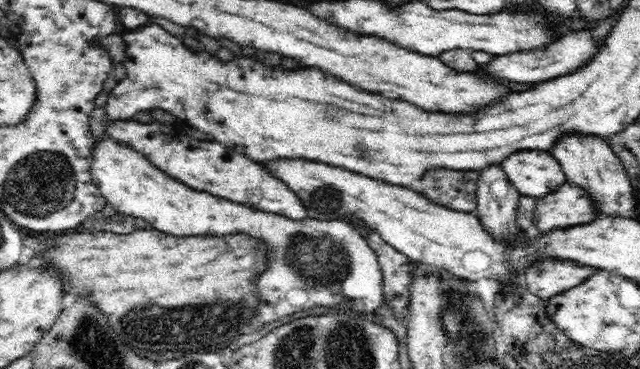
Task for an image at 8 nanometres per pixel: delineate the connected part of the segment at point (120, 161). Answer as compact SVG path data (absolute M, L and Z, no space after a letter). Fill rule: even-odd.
M108 134L98 142L93 152L91 162L91 178L101 191L101 194L121 214L144 218L165 234L173 236L197 236L197 234L211 234L211 236L225 236L225 234L249 234L257 240L263 240L269 248L267 268L257 279L256 293L260 298L257 305L257 316L251 318L253 328L261 328L265 324L275 322L277 318L285 318L287 314L307 310L307 308L353 308L357 312L375 312L384 300L383 273L377 262L377 253L361 234L344 220L289 220L283 215L273 212L253 210L243 204L233 202L227 198L213 196L209 192L199 191L174 179L158 166L155 166L145 155L132 147L115 142Z

